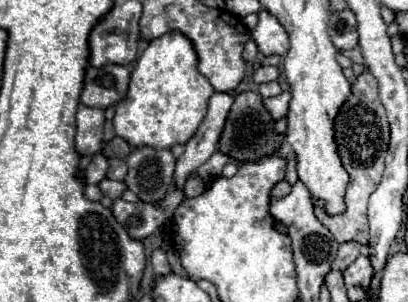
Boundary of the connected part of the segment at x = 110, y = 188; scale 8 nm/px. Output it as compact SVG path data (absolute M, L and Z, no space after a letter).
M104 178L104 180L102 180L98 186L100 186L102 194L104 194L104 196L108 196L108 198L112 198L112 200L120 198L120 196L122 196L122 192L126 190L126 184L124 184L124 182L110 180L110 178Z

